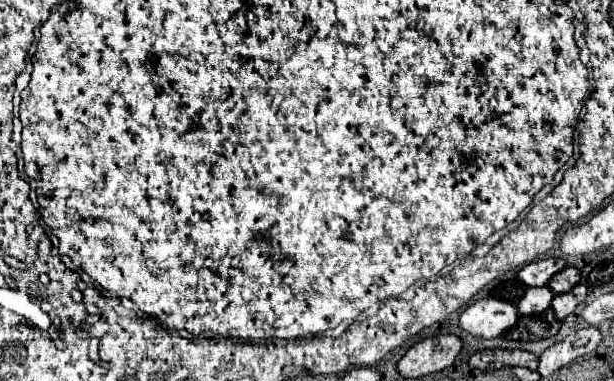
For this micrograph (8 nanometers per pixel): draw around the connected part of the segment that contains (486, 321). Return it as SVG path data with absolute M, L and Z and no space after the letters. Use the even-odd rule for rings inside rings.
M487 297L469 305L463 311L461 327L465 333L471 333L483 339L493 339L505 333L507 329L511 329L519 317L521 315L513 303Z

